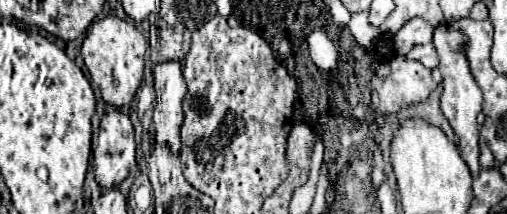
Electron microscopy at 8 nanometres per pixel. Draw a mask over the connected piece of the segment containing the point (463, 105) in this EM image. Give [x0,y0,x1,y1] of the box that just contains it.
[434,26,482,178]

